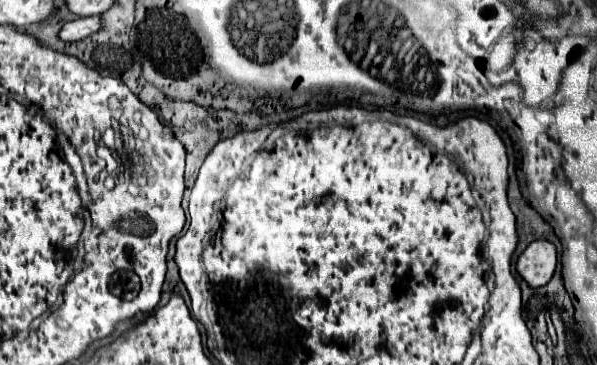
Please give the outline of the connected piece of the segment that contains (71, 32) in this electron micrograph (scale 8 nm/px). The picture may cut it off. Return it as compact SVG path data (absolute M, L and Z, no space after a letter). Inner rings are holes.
M87 16L87 18L77 18L73 22L67 22L61 30L61 40L65 42L77 42L83 40L103 28L103 18L101 16Z

